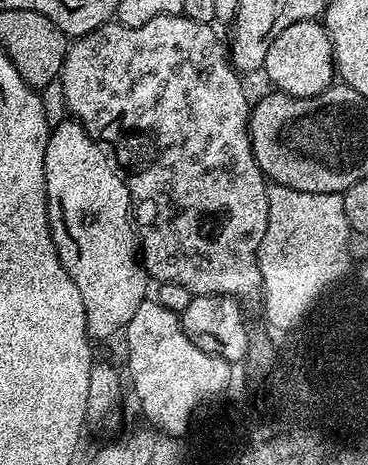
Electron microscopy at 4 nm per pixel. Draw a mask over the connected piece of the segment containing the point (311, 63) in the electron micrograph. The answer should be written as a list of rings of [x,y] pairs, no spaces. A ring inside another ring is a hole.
[[[317,19],[287,25],[287,29],[280,31],[267,49],[263,75],[277,86],[274,88],[278,92],[286,95],[302,99],[323,93],[335,82],[333,42],[329,39],[329,32]]]

